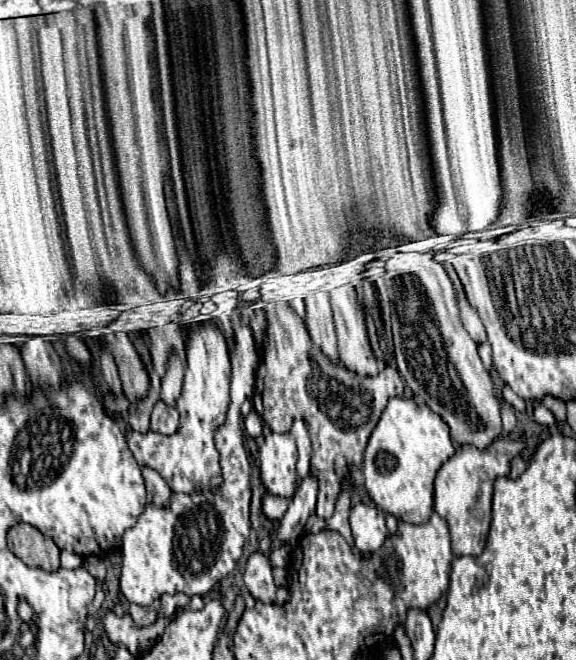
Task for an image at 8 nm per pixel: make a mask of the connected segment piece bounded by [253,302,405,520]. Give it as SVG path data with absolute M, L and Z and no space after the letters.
M285 302L267 304L267 342L263 346L263 366L257 370L255 380L259 380L259 390L255 384L253 404L257 414L273 432L287 432L291 429L295 416L309 422L313 440L311 464L325 478L325 504L317 508L317 516L327 520L333 512L341 480L345 476L345 466L361 466L363 450L367 440L379 422L383 408L391 396L401 396L404 382L397 369L387 366L373 378L357 378L345 366L333 364L321 350L311 342L303 318L299 318L293 308Z

